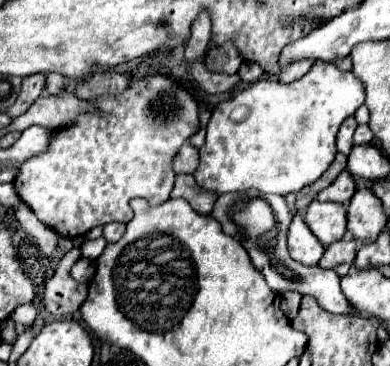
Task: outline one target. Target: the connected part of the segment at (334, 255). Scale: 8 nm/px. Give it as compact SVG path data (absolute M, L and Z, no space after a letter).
M337 240L331 246L325 248L323 258L319 260L321 268L331 268L335 270L339 276L345 276L349 272L349 268L353 266L355 260L355 252L357 252L357 242L355 240Z

